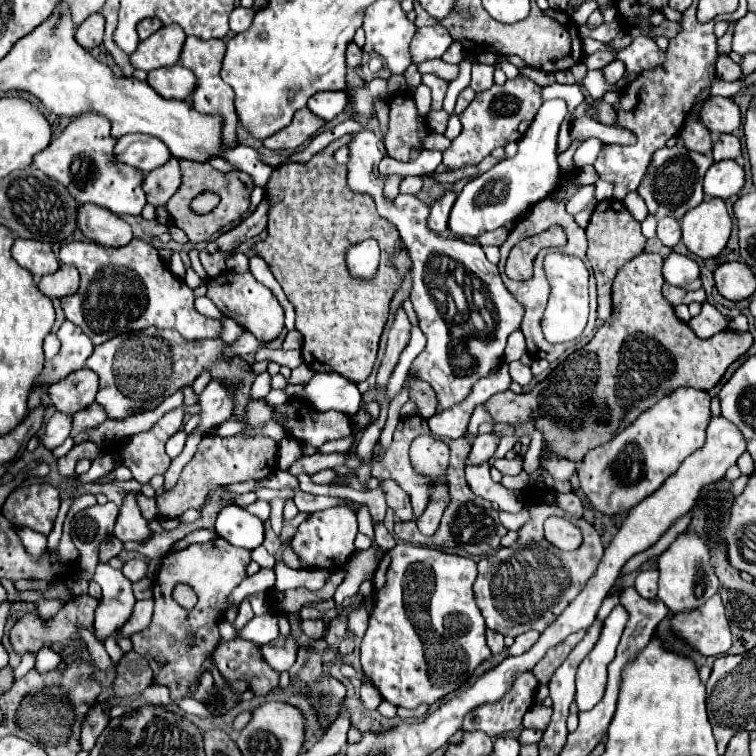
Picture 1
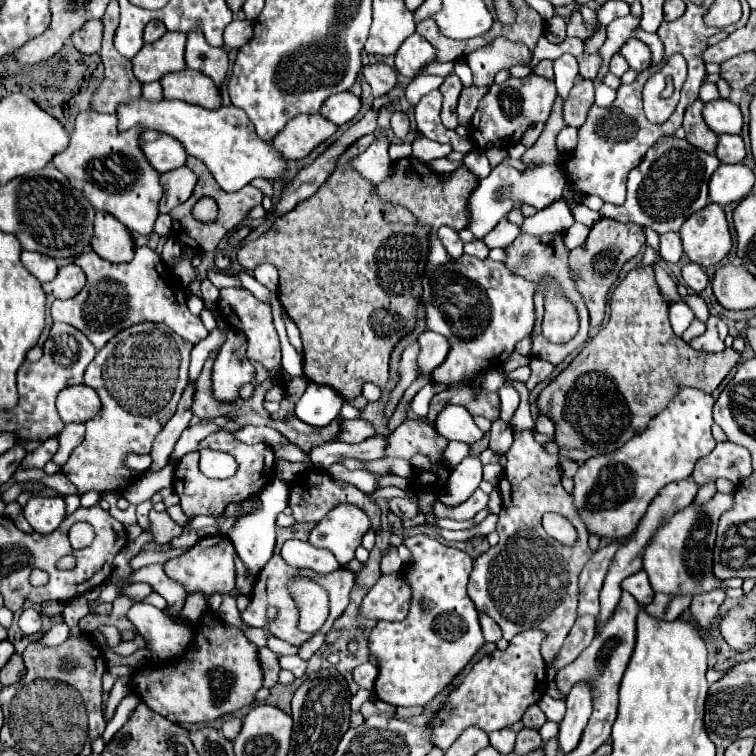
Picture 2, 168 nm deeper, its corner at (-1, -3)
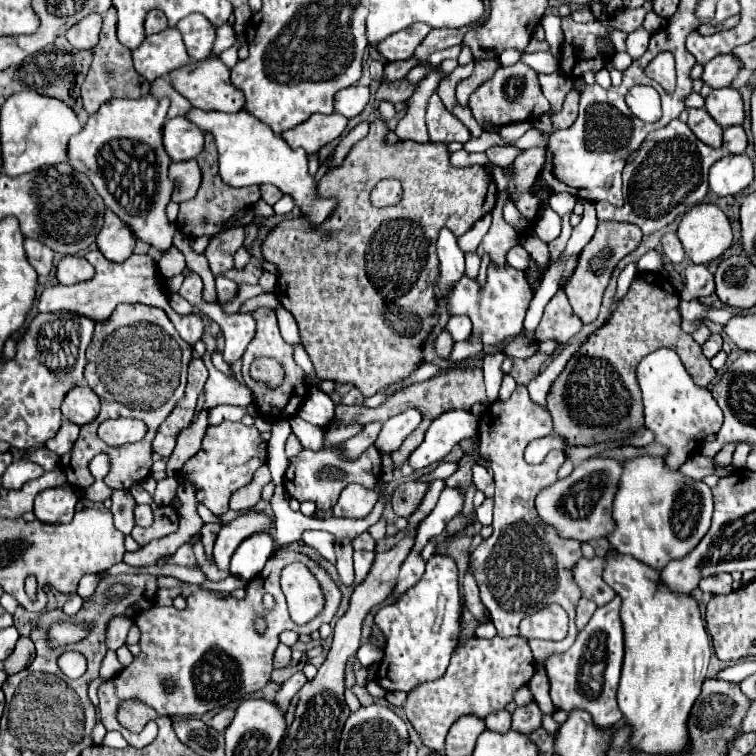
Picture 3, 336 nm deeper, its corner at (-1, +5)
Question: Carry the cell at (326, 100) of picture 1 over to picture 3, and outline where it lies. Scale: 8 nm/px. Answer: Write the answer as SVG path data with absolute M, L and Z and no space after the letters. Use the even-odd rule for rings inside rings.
M350 86L350 88L342 88L342 92L338 92L338 96L334 96L334 110L346 118L358 116L364 106L368 104L370 92L368 86Z

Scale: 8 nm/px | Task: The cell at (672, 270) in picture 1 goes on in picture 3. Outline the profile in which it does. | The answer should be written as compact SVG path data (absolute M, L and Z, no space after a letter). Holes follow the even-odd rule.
M690 264L684 274L684 300L698 300L714 292L714 276L704 264Z

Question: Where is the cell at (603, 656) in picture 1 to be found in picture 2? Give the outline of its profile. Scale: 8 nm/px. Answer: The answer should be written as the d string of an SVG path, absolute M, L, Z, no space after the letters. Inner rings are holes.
M578 684L570 690L566 698L566 714L560 722L560 734L558 734L558 744L566 754L578 746L582 730L592 712L592 700L590 694L586 692L590 692L590 688L586 684Z

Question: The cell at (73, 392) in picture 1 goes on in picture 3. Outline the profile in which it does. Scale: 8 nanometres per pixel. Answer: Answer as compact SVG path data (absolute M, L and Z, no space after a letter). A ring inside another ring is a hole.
M88 386L72 388L62 402L64 418L78 426L92 422L98 416L98 412L100 412L100 400Z

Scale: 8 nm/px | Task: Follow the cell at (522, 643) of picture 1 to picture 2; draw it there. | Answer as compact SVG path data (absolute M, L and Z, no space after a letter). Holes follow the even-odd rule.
M524 630L510 640L506 650L494 650L478 660L464 676L460 686L456 686L454 692L448 694L446 702L442 702L442 708L450 708L450 718L440 720L436 716L438 710L428 718L428 724L432 724L432 744L436 748L448 750L464 728L478 726L490 734L490 744L498 752L512 752L516 734L506 726L518 722L524 710L530 704L536 704L546 690L546 666L540 656L540 644L544 642L544 638L546 632L542 630Z

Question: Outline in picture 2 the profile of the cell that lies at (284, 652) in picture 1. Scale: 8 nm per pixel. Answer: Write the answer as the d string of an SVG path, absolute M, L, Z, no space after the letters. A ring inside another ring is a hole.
M282 656L280 658L280 666L286 668L286 670L290 670L298 678L302 678L304 672L306 672L306 662L300 656Z

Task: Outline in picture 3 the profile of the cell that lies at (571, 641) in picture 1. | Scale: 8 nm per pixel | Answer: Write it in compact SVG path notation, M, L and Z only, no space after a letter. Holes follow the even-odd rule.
M582 598L578 602L578 606L576 606L576 626L582 628L590 620L590 616L594 614L594 610L596 610L596 604L590 602L590 600L586 600L586 598Z

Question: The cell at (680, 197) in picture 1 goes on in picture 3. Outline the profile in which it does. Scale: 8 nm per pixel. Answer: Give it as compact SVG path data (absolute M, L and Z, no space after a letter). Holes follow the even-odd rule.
M672 120L660 130L646 136L642 146L632 154L624 166L624 206L616 208L608 202L596 202L598 220L632 222L646 236L668 226L682 216L688 208L702 202L708 194L708 170L722 158L722 148L710 148L702 144L694 132L680 120Z

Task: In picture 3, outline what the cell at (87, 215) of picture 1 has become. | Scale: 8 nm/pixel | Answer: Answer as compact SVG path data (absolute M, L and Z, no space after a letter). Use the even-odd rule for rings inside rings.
M106 210L104 226L96 238L96 244L108 260L124 262L134 254L136 236L130 232L130 228L126 228L126 224L122 224L122 220L114 212Z

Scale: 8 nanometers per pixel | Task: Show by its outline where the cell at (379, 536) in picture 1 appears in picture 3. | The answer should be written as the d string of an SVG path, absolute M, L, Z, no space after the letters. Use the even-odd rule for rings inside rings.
M328 424L326 426L326 434L324 434L324 452L312 452L312 450L302 450L298 456L290 458L290 466L286 470L286 476L284 476L284 486L286 486L286 492L296 498L298 502L314 502L318 510L324 510L328 512L334 504L336 504L336 498L340 496L340 492L356 482L356 484L362 484L364 488L374 488L376 482L378 482L378 474L374 472L376 468L376 458L380 460L380 452L370 446L368 450L362 452L362 456L354 458L354 460L348 460L342 456L342 444L356 436L358 432L362 430L360 424L352 424L352 426L340 426L340 424Z

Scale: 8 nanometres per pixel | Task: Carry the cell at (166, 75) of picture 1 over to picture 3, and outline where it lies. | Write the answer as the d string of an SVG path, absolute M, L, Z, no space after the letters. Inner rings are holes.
M216 56L210 60L204 60L204 62L186 64L180 70L170 72L168 80L174 86L174 90L180 92L184 98L188 98L190 104L196 108L218 110L218 112L238 112L244 108L244 94L232 86L230 70Z

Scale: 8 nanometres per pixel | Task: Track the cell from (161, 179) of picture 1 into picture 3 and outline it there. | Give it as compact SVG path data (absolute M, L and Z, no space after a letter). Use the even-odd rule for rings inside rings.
M196 160L186 162L172 162L170 164L170 180L174 180L172 202L190 200L200 186L200 168Z

